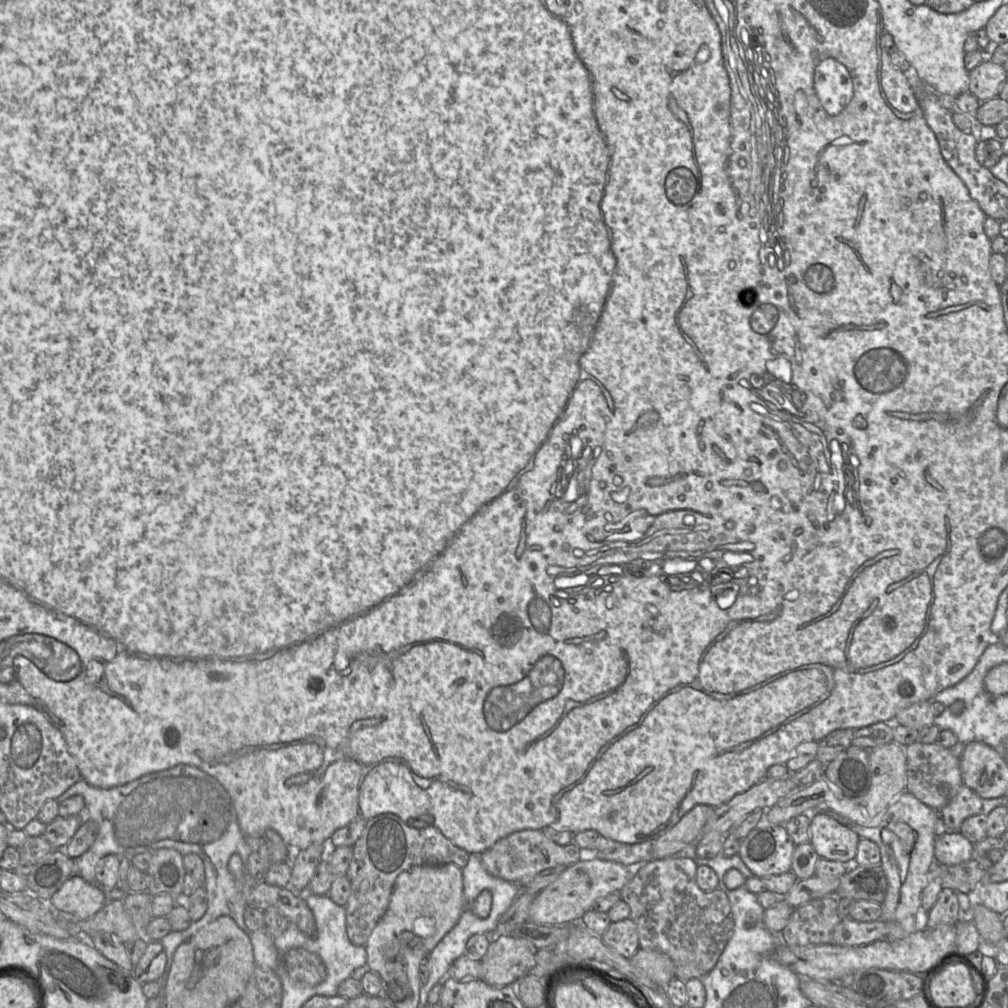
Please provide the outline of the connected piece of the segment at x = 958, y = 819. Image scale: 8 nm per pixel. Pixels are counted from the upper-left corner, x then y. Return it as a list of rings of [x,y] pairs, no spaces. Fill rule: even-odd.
[[[963,784],[955,798],[939,812],[947,833],[960,832],[963,821],[982,813],[982,798]]]

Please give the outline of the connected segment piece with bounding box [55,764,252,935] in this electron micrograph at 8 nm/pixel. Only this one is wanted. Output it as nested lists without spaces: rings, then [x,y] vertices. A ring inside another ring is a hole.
[[[179,764],[112,788],[95,787],[87,783],[84,779],[80,779],[55,800],[61,803],[73,795],[81,795],[85,799],[85,807],[78,814],[83,817],[83,822],[85,819],[89,819],[98,825],[97,836],[91,847],[75,859],[75,875],[82,877],[91,884],[97,884],[95,874],[96,864],[108,854],[117,855],[120,860],[123,857],[131,860],[133,856],[139,853],[153,852],[160,848],[173,848],[183,856],[189,853],[195,853],[204,862],[204,888],[208,898],[207,910],[196,921],[198,927],[195,927],[195,932],[198,932],[220,916],[229,916],[247,935],[249,934],[249,930],[242,920],[247,906],[246,899],[233,875],[228,870],[228,861],[232,854],[237,853],[241,856],[246,866],[252,851],[247,845],[246,836],[240,830],[232,799],[216,778],[195,766]]]

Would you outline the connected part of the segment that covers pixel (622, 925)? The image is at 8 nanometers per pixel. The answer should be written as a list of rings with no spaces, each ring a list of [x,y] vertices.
[[[630,917],[611,922],[601,938],[604,944],[627,959],[631,959],[640,948],[637,925]]]

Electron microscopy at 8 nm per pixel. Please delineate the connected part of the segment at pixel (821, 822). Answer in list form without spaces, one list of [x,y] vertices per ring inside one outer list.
[[[827,814],[811,817],[810,843],[819,857],[853,864],[860,839],[850,827]]]

